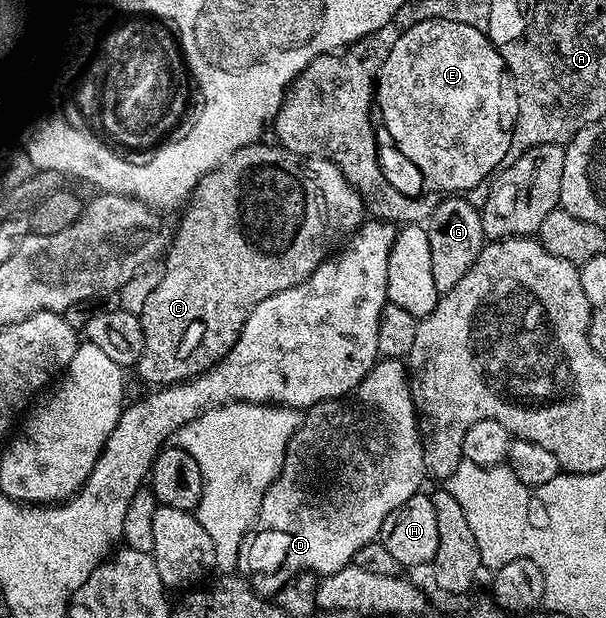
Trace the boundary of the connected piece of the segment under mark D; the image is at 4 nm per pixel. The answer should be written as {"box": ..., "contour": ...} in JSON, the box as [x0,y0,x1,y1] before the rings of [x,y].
{"box":[238,358,426,596],"contour":[[[380,358],[370,373],[360,381],[354,394],[355,397],[360,397],[360,410],[344,411],[345,403],[333,400],[320,402],[307,411],[306,417],[301,421],[296,434],[290,440],[288,454],[284,458],[284,467],[280,470],[279,476],[270,484],[266,496],[262,496],[260,511],[256,513],[254,533],[241,546],[238,563],[239,569],[241,571],[244,569],[243,573],[250,579],[252,589],[261,596],[275,596],[297,574],[311,572],[317,576],[323,576],[353,565],[358,548],[379,539],[382,520],[386,520],[386,516],[390,516],[390,512],[394,512],[398,504],[403,504],[405,500],[410,500],[410,496],[421,493],[423,486],[420,485],[423,484],[424,478],[426,479],[424,449],[420,443],[420,423],[416,420],[416,409],[412,403],[412,389],[408,386],[407,365],[398,358]]]}

